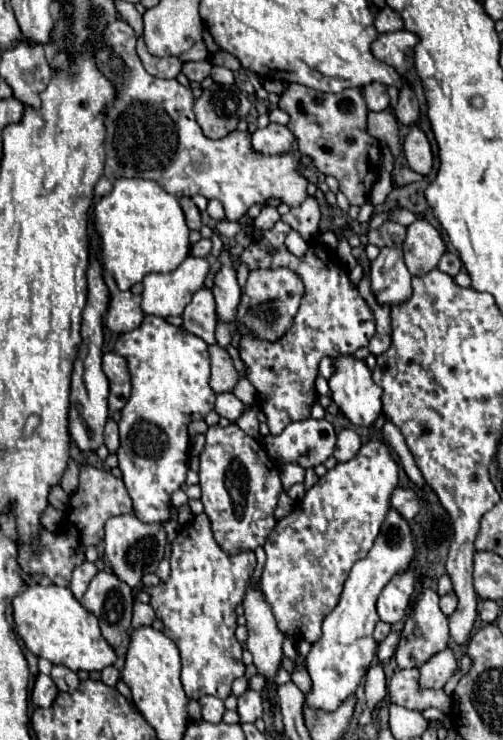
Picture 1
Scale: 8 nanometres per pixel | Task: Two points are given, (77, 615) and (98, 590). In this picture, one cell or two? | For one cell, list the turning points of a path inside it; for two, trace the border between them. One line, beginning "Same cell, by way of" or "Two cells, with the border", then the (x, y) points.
Two cells, with the border (80, 601), (97, 618), (103, 638), (118, 653)

